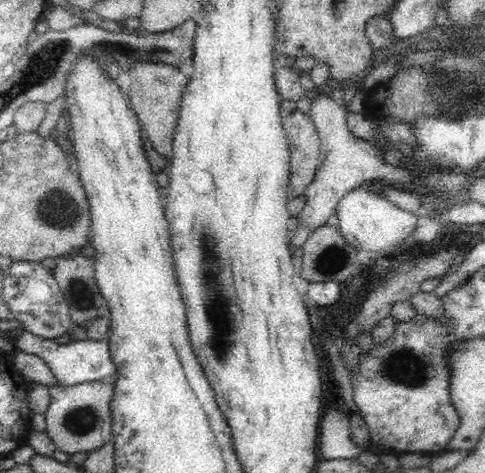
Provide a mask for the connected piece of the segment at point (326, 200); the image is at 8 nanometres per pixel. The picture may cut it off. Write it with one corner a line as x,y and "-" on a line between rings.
329,94
320,95
311,100
309,115
321,143
321,154
314,179
304,193
305,205
297,217
297,228
289,238
289,242
297,248
304,245
308,236
317,227
328,223
343,195
346,195
348,191
360,188
364,181
384,179
390,183
396,183
398,187
394,187
394,189
398,189
398,191
408,185
408,174
406,175
400,167
384,165
374,142
360,139
350,132
347,126
346,109
339,106
339,100
333,99

